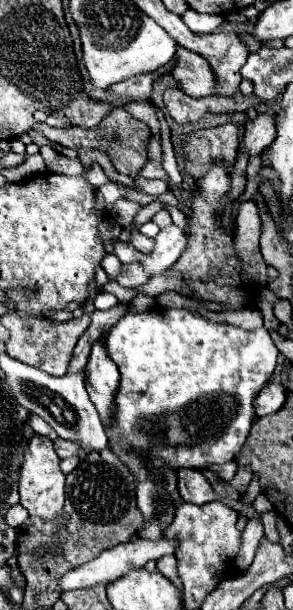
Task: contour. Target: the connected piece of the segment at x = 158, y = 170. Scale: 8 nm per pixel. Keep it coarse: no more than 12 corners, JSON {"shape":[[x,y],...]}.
{"shape":[[152,160],[146,162],[138,176],[160,178],[170,182],[166,170]]}

